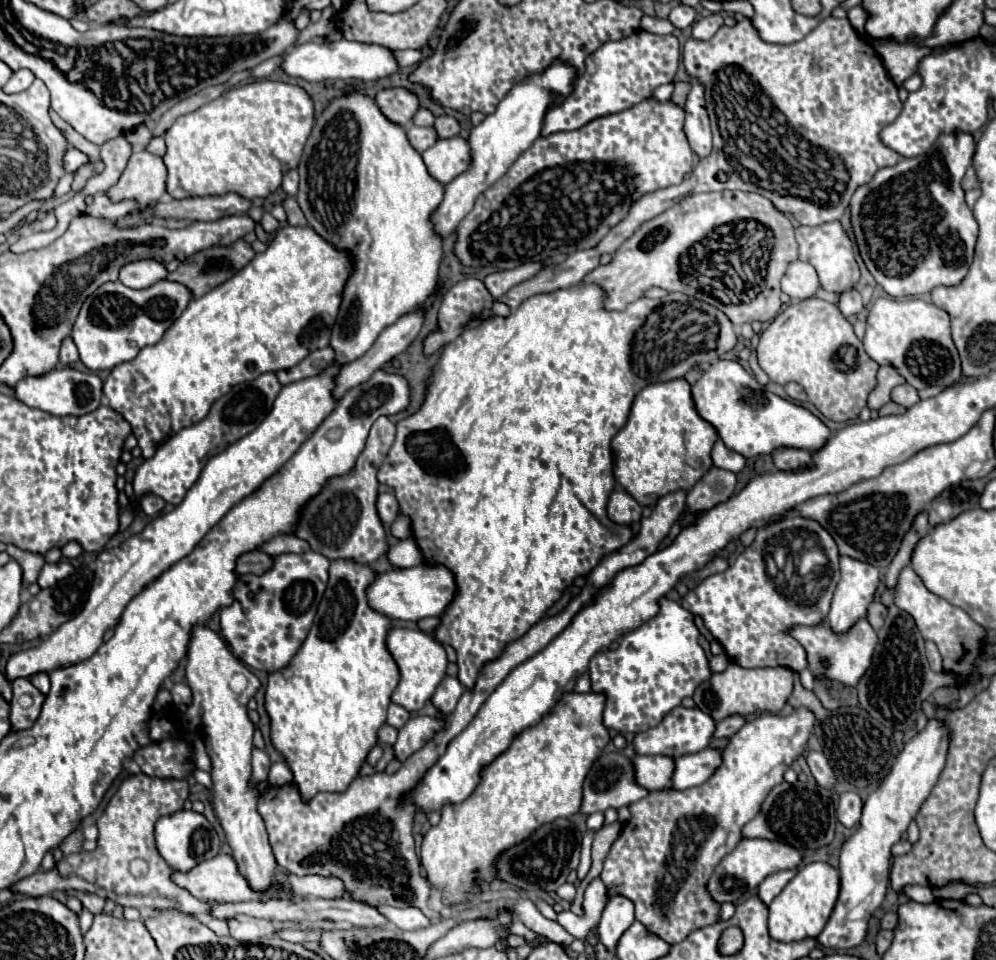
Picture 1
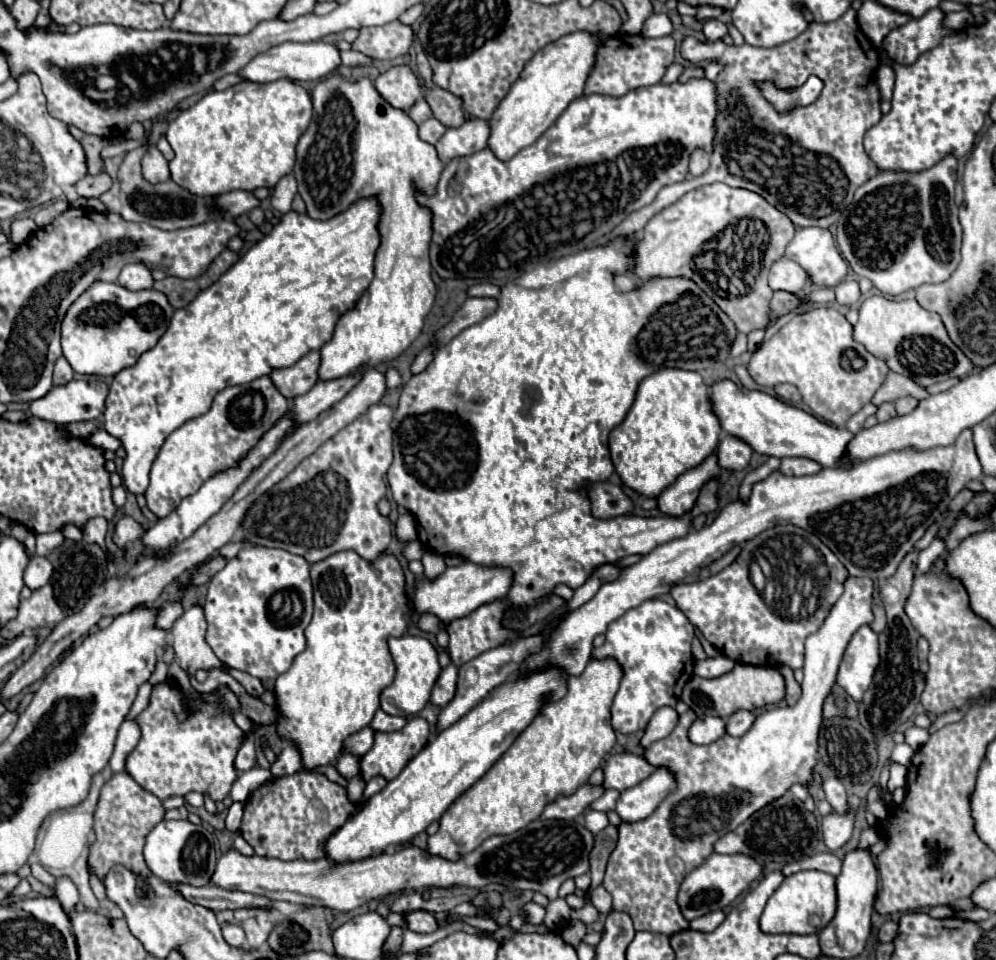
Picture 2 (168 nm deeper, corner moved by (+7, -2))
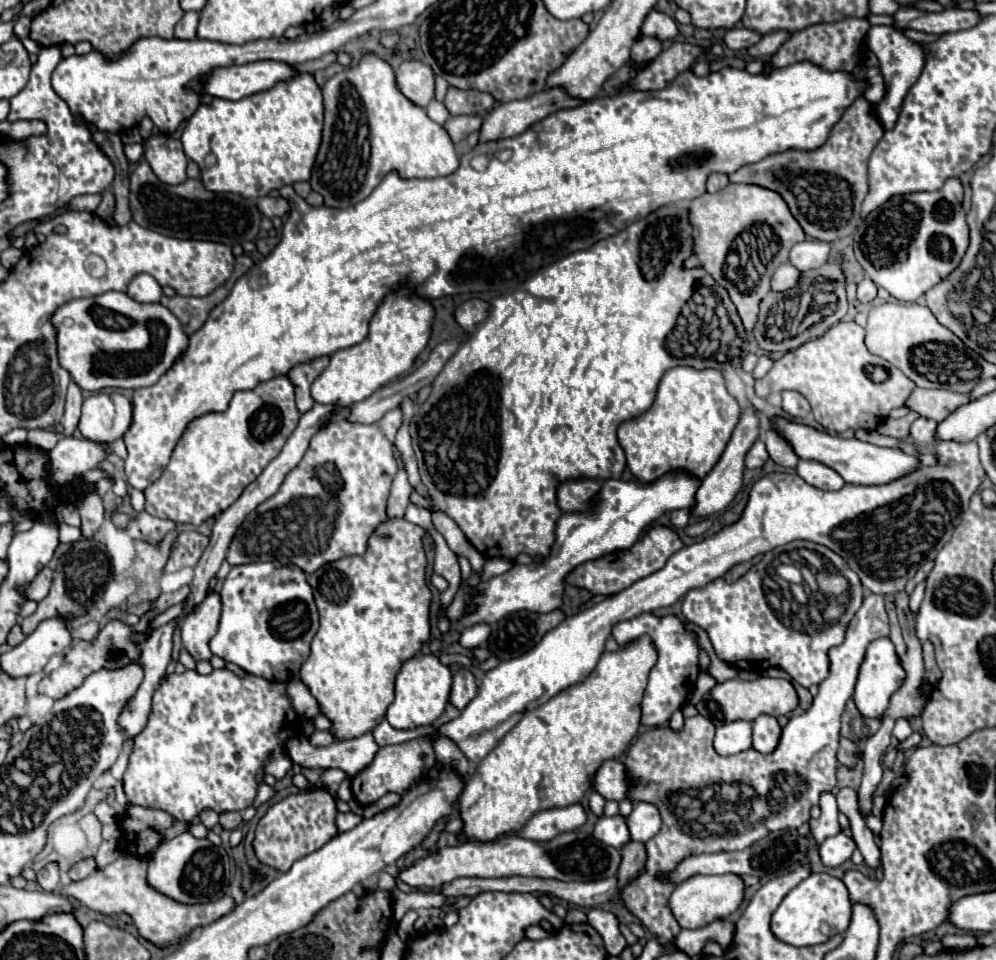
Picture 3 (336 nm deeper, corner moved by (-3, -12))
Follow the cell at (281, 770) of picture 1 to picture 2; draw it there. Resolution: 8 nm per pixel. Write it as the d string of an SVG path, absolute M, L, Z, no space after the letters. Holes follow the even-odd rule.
M285 744L283 752L277 756L277 760L271 766L271 774L273 776L287 776L287 774L295 774L301 766L301 758L299 758L299 750L295 750L293 744Z

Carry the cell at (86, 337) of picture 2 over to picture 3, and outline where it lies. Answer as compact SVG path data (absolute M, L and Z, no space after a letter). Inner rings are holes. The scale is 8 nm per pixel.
M105 292L93 298L69 300L53 312L51 324L57 330L59 364L71 374L77 386L87 392L153 386L179 360L189 344L181 322L165 306L139 304L125 292ZM101 352L109 358L109 370L99 366Z

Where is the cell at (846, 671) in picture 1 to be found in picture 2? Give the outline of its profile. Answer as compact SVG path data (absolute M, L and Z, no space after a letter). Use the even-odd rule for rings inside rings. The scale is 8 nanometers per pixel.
M861 626L853 634L843 654L839 674L837 674L837 684L845 688L845 692L853 700L859 702L859 698L865 694L867 686L871 684L877 664L879 664L877 634L869 626Z

